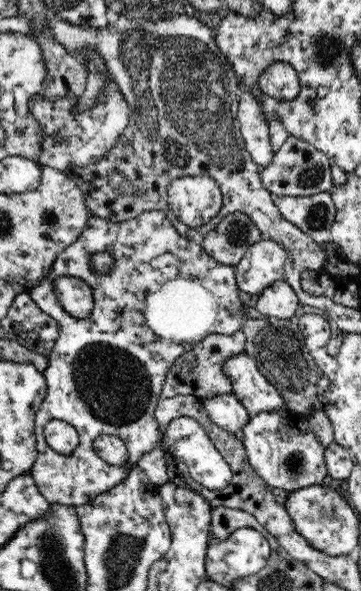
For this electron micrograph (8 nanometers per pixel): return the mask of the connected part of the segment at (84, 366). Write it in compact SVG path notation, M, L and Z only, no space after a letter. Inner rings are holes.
M150 210L124 222L90 217L78 240L58 254L53 262L52 272L28 293L40 311L58 321L58 338L47 357L48 366L42 372L46 378L47 393L35 416L38 454L30 473L46 500L77 508L128 477L129 470L142 455L150 452L158 443L160 432L154 416L156 401L162 397L161 390L170 367L179 356L192 350L209 334L234 334L236 330L241 330L245 316L240 301L240 289L232 265L214 260L203 250L200 240L180 236L165 212ZM96 252L108 252L114 257L114 268L110 274L91 271L91 254ZM58 276L78 277L89 284L94 306L88 318L76 318L64 310L53 286ZM170 284L172 292L184 288L184 296L174 296L170 292ZM50 420L68 422L77 430L79 443L72 454L58 454L48 446L43 430ZM104 434L117 436L125 442L129 451L126 464L112 466L97 455L93 442Z

